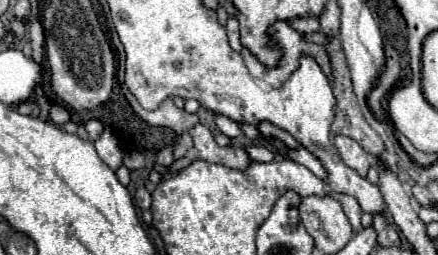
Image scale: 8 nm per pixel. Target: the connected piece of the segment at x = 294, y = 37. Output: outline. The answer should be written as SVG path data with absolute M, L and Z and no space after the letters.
M275 22L269 30L273 30L273 44L279 46L281 58L279 58L277 66L267 68L249 52L249 48L243 48L241 56L243 56L243 60L245 60L253 78L261 78L267 84L271 84L273 88L279 88L293 74L293 70L297 70L299 58L303 54L313 56L319 62L319 66L325 70L325 74L329 78L333 78L331 76L331 66L329 66L329 56L327 56L323 44L305 42L303 36L297 30L293 30L287 22Z

